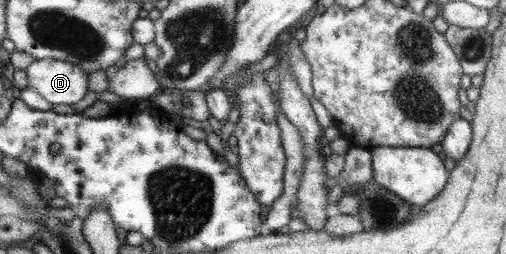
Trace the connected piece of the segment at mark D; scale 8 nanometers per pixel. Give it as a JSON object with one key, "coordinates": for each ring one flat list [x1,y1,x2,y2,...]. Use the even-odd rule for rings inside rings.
{"coordinates":[[44,58,34,60,24,71,27,87,49,104,74,105,87,94,87,74,73,63]]}

